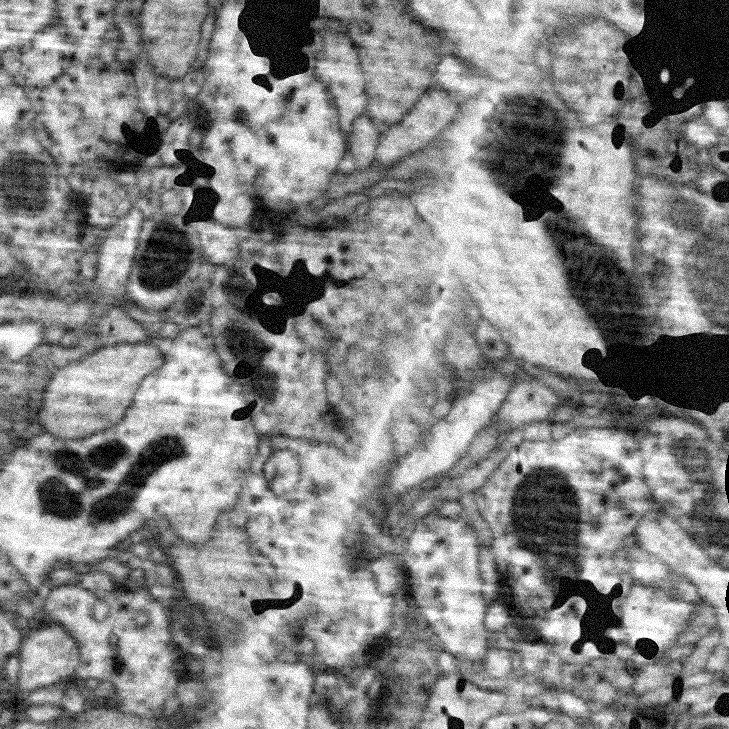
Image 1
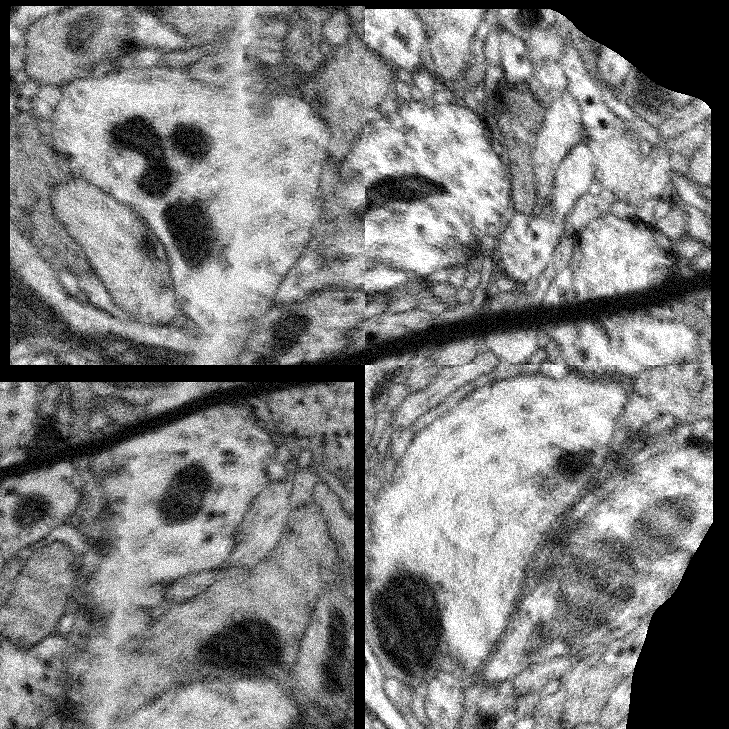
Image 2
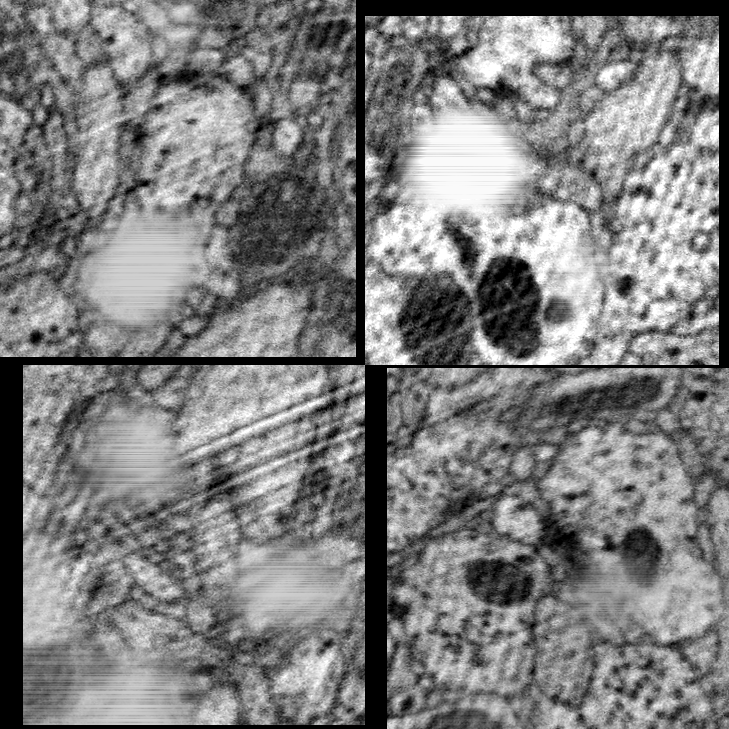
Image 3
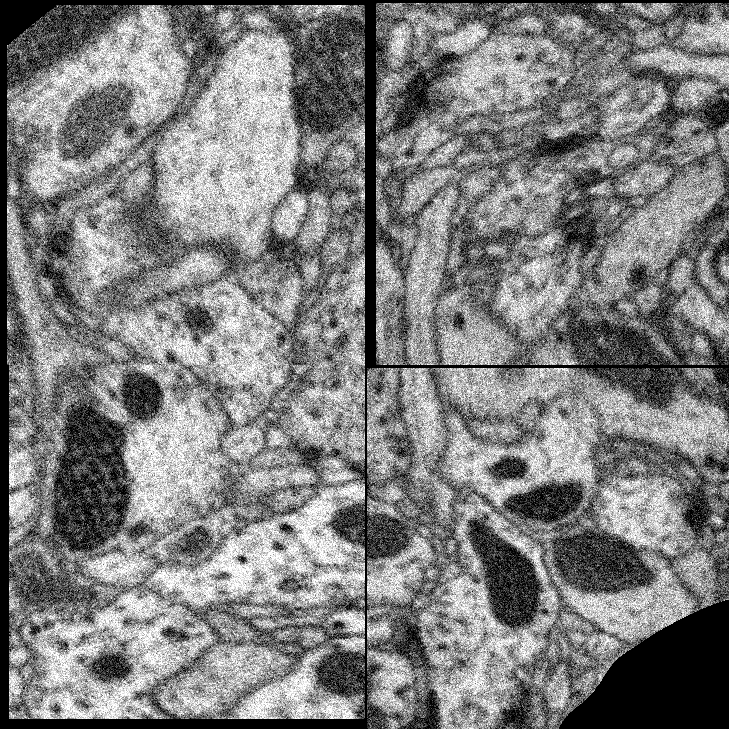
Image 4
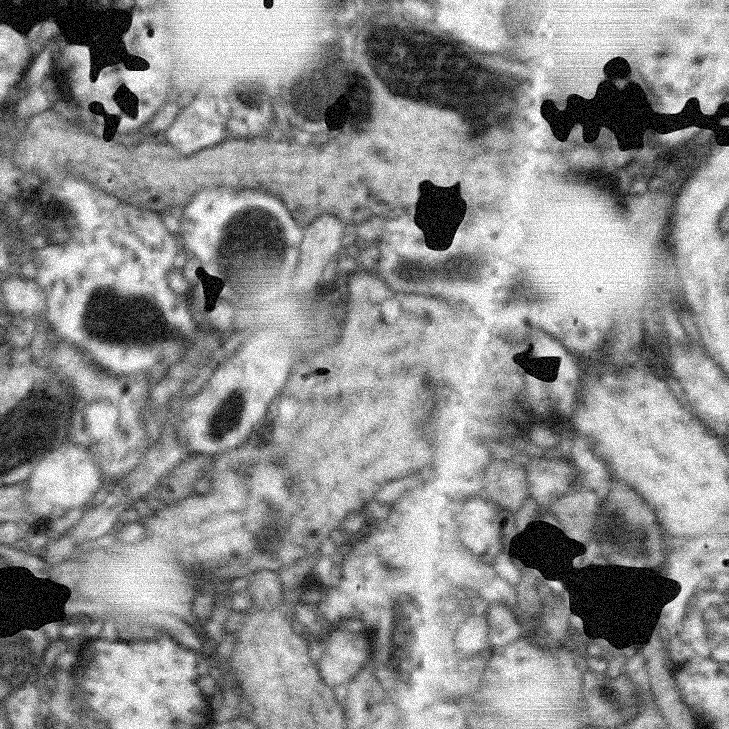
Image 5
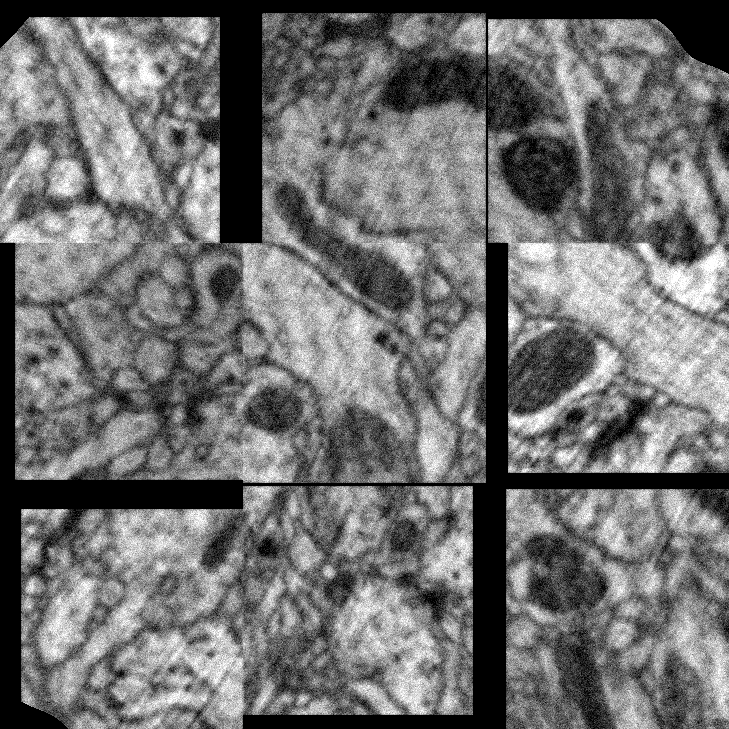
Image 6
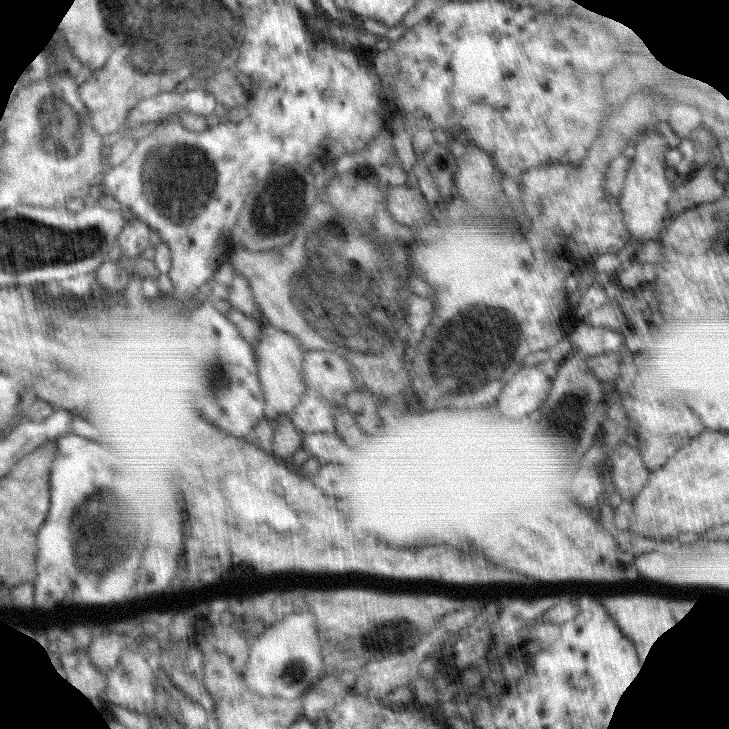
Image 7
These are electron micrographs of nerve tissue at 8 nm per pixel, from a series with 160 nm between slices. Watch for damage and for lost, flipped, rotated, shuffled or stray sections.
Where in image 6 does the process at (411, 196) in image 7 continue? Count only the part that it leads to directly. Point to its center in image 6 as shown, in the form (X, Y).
(305, 555)

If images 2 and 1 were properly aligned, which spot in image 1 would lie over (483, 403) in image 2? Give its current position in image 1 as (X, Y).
(522, 347)

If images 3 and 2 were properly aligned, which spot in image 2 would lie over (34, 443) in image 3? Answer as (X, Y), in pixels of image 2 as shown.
(349, 403)

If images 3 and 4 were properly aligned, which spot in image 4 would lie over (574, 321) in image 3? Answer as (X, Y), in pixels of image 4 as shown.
(509, 464)

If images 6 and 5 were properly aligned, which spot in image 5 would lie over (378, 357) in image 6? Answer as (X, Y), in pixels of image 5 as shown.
(364, 337)

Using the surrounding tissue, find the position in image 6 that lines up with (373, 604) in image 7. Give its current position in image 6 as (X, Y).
(394, 125)

